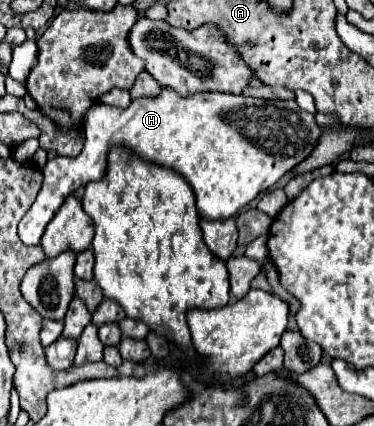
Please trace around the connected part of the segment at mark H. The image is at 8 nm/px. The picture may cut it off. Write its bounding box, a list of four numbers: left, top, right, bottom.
[18,87,320,245]

